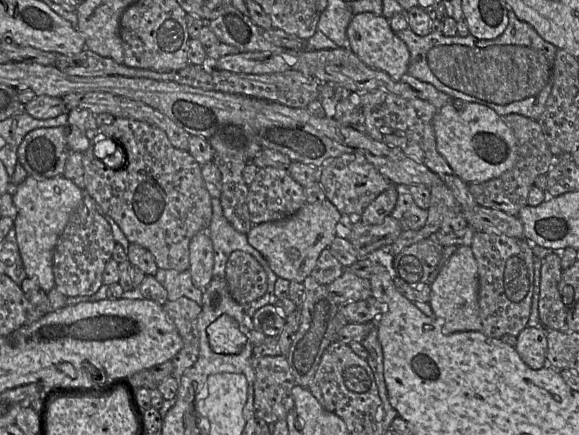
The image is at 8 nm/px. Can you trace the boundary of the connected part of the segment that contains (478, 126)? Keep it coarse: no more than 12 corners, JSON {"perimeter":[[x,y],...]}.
{"perimeter":[[493,109],[437,110],[438,152],[465,183],[499,177],[517,140]]}

